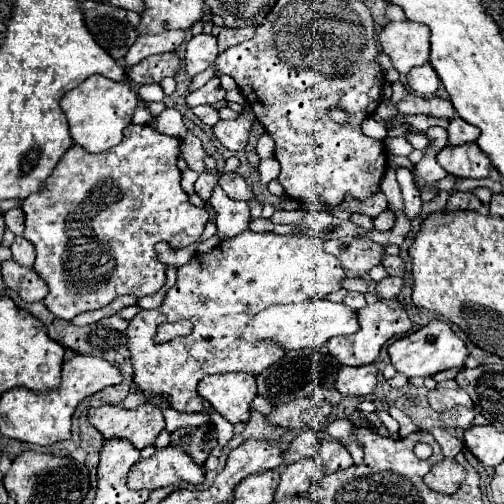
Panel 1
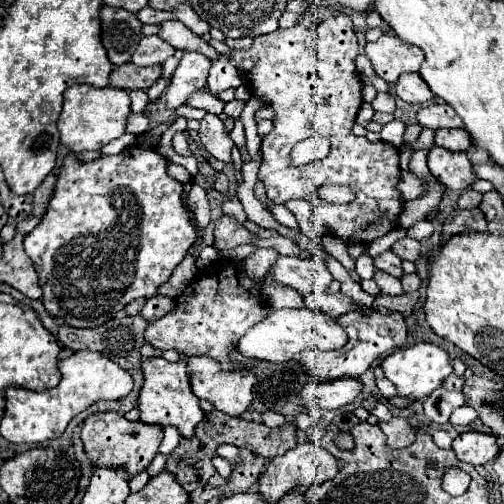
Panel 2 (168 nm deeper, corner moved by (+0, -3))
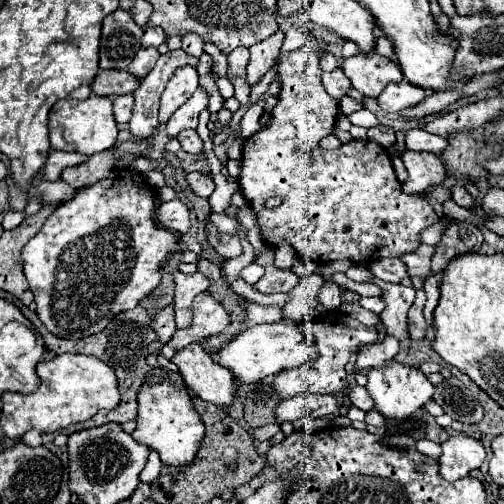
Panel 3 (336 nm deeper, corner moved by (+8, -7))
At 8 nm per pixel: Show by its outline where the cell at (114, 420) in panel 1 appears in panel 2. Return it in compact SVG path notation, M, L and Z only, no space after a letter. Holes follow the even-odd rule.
M112 411L90 415L82 425L82 443L90 461L96 467L126 467L130 479L150 465L150 461L158 453L162 437L164 437L162 427L142 421L128 421L120 413Z

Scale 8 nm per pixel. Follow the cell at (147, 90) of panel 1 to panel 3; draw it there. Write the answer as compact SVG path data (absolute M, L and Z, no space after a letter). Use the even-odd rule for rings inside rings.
M122 95L114 99L114 119L116 123L128 123L132 115L132 95Z

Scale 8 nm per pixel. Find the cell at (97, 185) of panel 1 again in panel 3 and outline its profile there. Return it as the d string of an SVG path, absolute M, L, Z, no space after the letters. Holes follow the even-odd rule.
M112 169L106 179L92 187L76 191L74 199L62 203L44 223L40 233L32 237L24 251L24 275L34 291L36 313L46 329L64 339L82 339L100 333L118 313L136 307L160 283L160 265L176 251L178 239L172 231L158 227L154 221L154 195L142 175Z

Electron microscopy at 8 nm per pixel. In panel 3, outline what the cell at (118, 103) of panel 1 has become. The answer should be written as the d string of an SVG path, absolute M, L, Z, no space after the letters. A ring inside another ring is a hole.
M90 95L84 101L74 101L74 99L60 99L54 103L50 109L50 145L52 149L60 151L78 151L82 155L94 155L100 151L110 149L116 143L118 127L116 121L112 119L112 99L100 97L100 95Z

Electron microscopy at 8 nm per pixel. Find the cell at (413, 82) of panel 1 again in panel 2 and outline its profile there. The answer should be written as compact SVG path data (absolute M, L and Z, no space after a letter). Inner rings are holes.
M418 73L400 75L394 91L406 103L430 103L434 99L432 91L428 91L428 85L424 83L424 79L420 79Z

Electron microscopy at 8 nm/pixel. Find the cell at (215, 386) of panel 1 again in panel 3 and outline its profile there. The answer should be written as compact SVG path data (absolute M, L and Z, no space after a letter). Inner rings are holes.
M200 343L174 353L172 363L178 367L184 383L192 393L218 407L226 407L234 401L234 377L228 369L212 361L210 353Z

